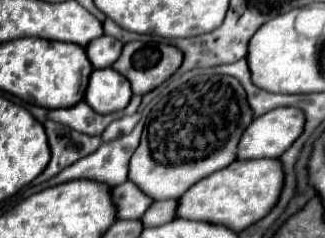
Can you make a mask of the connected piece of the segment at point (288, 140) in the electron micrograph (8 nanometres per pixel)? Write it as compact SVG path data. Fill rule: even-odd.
M294 106L270 110L254 118L238 144L238 160L282 156L282 152L302 134L304 122L304 112Z

